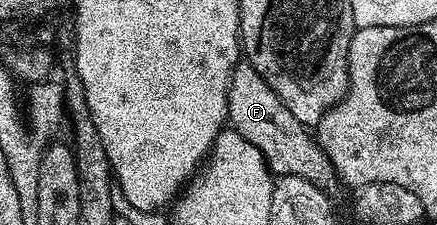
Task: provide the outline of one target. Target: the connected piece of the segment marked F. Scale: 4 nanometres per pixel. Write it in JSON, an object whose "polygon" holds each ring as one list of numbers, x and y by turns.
{"polygon":[[246,59,236,65,227,96,227,120,230,128,239,132,265,159,267,168,276,178,285,175,301,175,301,179,309,179,317,188,327,191,331,184,336,184,335,168,329,163,329,157,320,147,312,130,301,124,285,103,277,99,277,93,257,75,257,71]]}

